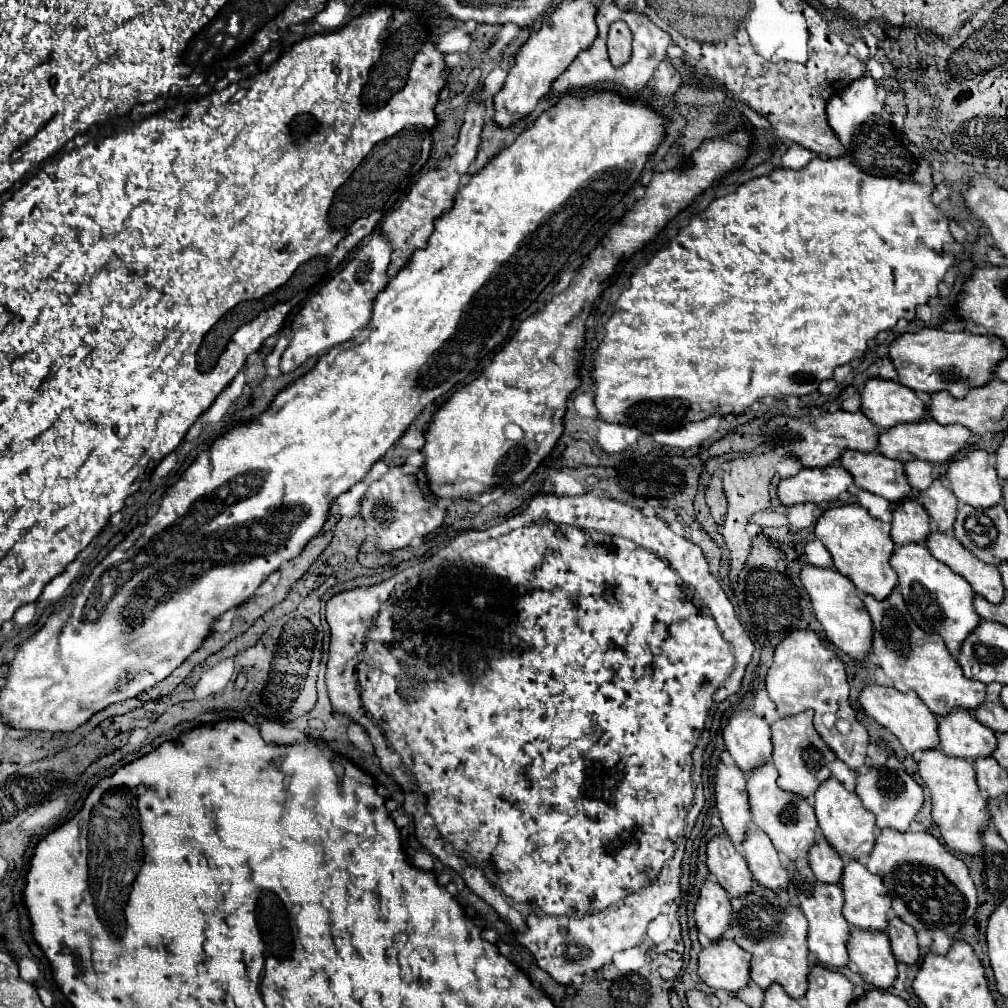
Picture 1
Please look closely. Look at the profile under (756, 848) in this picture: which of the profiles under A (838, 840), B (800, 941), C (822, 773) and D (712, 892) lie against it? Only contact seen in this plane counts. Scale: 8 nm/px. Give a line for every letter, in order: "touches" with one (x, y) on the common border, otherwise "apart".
A: apart
B: touches (767, 888)
C: apart
D: apart

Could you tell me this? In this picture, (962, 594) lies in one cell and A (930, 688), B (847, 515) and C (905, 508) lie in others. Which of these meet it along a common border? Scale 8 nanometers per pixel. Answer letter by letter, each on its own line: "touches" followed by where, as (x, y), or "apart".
A: touches (921, 628)
B: touches (893, 568)
C: touches (908, 543)

